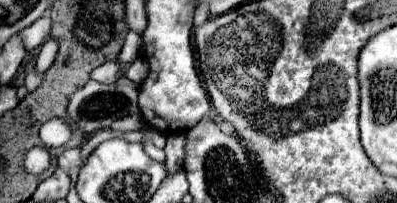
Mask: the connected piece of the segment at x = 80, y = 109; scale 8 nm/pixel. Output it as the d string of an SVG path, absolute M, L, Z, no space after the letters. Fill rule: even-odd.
M121 76L115 84L99 84L95 80L89 80L73 96L69 96L69 106L67 106L69 122L81 134L91 134L95 130L109 128L111 122L117 118L123 118L127 114L139 114L137 94L139 94L139 84L131 82L127 76Z

